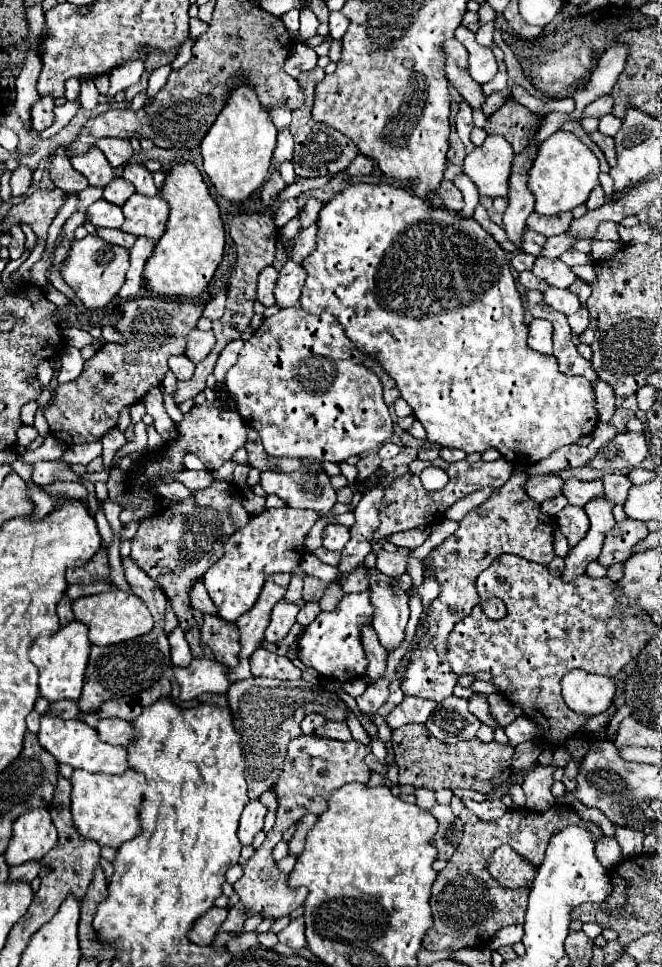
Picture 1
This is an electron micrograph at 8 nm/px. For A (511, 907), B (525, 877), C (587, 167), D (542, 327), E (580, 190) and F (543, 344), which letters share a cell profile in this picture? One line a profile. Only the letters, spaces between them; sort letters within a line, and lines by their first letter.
A
B
C E
D F

